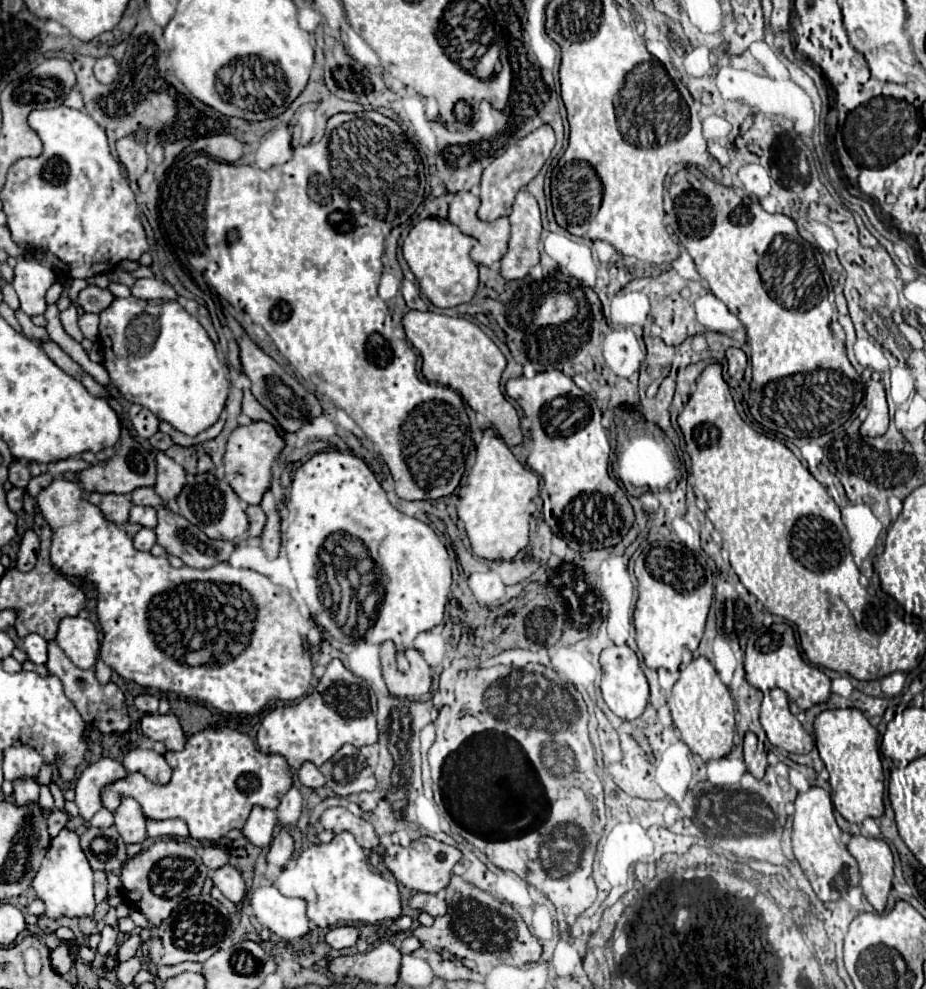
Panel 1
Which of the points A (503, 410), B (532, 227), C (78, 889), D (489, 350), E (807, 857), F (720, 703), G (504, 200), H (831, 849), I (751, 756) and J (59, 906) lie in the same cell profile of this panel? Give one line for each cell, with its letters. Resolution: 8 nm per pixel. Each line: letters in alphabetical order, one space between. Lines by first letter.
A D
B
C J
E H
F
G
I

